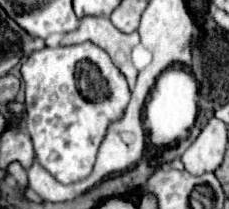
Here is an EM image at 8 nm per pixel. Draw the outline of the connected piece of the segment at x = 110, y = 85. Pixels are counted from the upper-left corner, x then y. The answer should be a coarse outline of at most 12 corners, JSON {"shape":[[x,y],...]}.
{"shape":[[93,43],[21,67],[27,133],[59,183],[91,175],[125,75]]}

